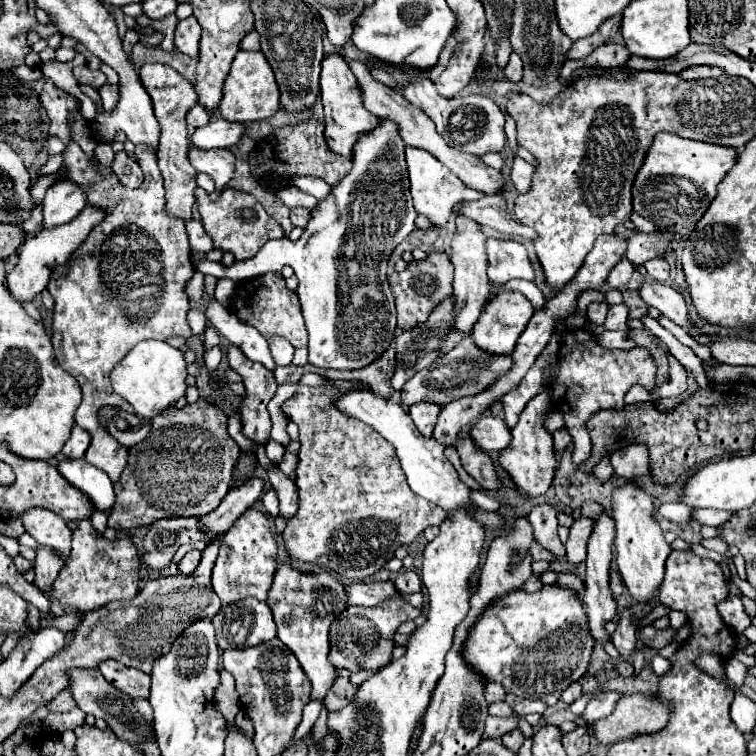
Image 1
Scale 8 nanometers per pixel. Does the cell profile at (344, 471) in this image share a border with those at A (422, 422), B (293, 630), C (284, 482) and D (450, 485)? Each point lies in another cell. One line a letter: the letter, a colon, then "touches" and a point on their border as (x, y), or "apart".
A: apart
B: touches (331, 572)
C: touches (298, 501)
D: touches (394, 451)

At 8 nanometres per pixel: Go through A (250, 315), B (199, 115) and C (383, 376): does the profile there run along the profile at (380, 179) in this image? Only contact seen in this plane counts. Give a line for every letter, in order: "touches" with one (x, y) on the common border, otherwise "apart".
A: touches (302, 317)
B: apart
C: touches (375, 360)

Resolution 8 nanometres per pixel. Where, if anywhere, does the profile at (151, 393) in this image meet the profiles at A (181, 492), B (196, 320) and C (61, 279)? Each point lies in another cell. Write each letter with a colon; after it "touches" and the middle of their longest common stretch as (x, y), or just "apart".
A: touches (162, 412)
B: apart
C: touches (121, 361)

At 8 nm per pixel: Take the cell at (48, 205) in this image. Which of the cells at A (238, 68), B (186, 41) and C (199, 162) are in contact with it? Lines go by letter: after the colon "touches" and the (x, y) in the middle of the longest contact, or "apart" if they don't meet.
A: apart
B: apart
C: apart

